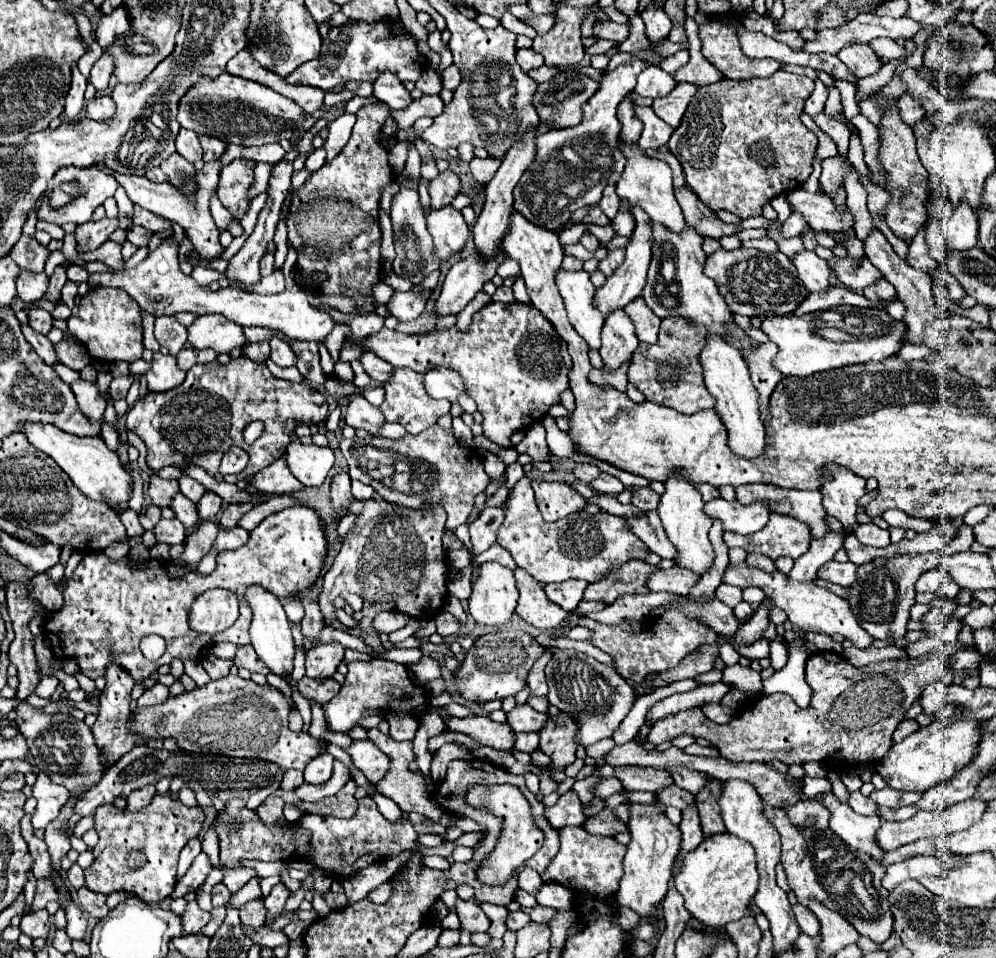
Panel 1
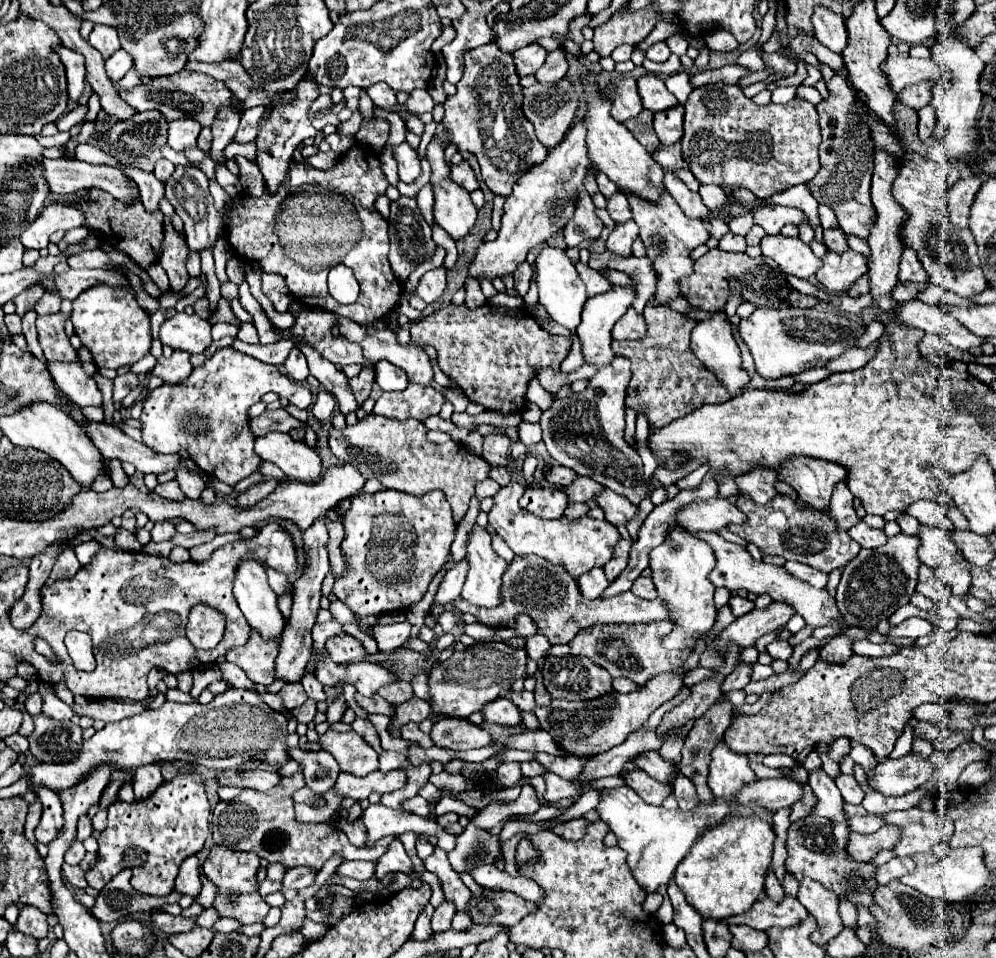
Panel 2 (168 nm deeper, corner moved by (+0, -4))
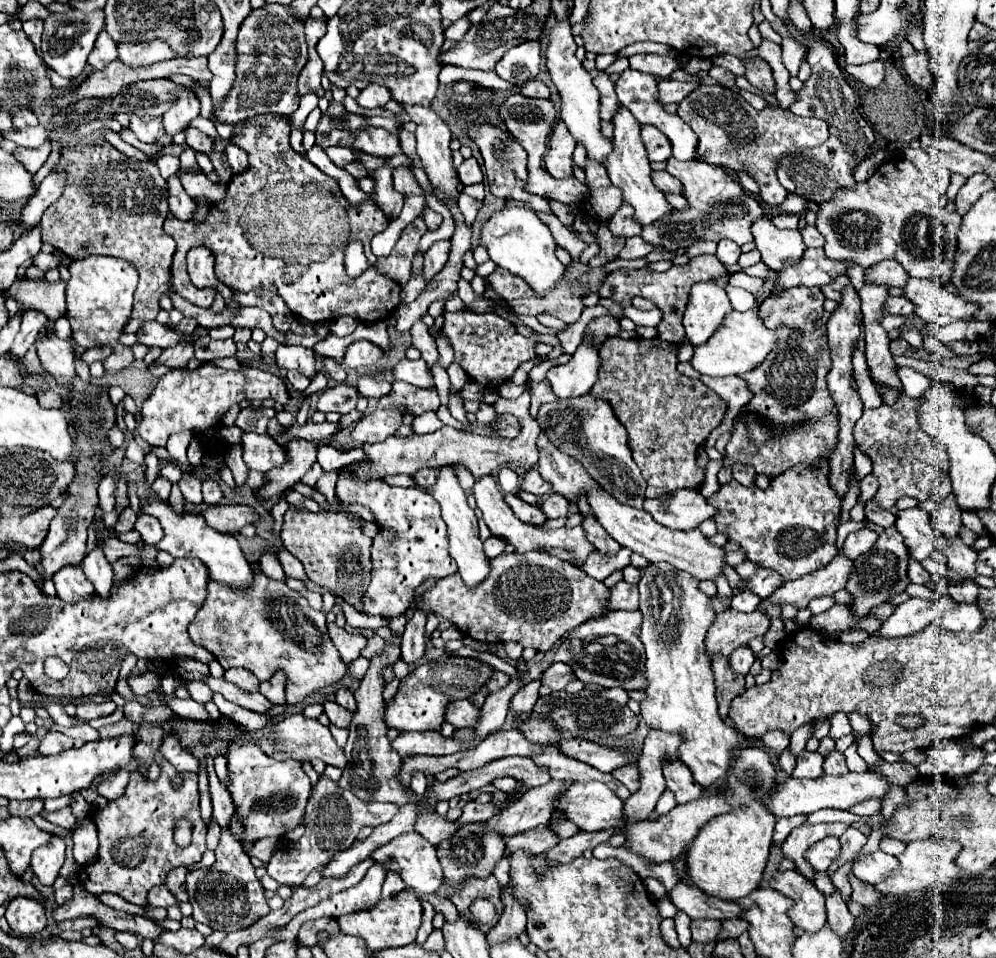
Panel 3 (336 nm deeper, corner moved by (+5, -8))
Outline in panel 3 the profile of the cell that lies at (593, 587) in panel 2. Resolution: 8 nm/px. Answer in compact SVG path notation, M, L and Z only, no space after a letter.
M620 547L620 551L614 553L614 555L602 555L600 551L592 551L586 557L582 569L590 577L594 577L598 581L604 581L604 577L608 577L610 573L628 567L630 565L630 555L632 555L632 551L624 549L624 547Z

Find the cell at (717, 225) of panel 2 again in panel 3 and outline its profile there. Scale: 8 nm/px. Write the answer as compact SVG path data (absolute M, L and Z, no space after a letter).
M674 157L668 159L666 171L680 179L682 183L682 197L688 201L688 209L678 209L676 213L670 211L660 223L652 223L642 229L640 237L650 243L652 247L662 247L666 251L676 251L682 247L690 247L696 241L720 241L730 239L738 245L752 241L752 221L756 217L764 217L760 203L748 195L738 181L734 181L726 169L718 165L710 165L706 161L676 161Z

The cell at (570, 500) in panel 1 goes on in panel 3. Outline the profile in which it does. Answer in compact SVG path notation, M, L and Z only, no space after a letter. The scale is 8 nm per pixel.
M504 495L504 501L508 503L508 507L514 511L514 515L530 525L542 525L546 521L544 513L540 513L538 505L528 505L524 503L518 495Z

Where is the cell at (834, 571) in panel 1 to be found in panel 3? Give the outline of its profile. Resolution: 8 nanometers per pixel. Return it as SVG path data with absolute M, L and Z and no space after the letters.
M758 569L752 577L744 579L744 581L738 583L736 587L738 587L740 591L752 591L752 593L756 593L760 599L766 599L766 597L770 597L770 595L778 589L780 583L782 583L782 577L780 577L780 575L774 575L770 569L768 569L768 571L766 571L766 569Z

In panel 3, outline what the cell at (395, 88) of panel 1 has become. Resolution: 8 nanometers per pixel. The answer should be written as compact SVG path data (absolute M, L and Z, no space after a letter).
M368 85L356 97L356 103L360 107L366 107L366 109L384 107L388 101L390 101L390 91L384 85Z

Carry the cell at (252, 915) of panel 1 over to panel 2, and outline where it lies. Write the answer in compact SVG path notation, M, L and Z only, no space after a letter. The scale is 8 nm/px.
M215 845L203 863L203 873L209 877L215 885L221 885L221 895L217 895L213 907L221 913L221 917L233 917L241 921L243 925L261 923L271 909L263 897L257 893L257 881L255 873L259 869L259 857L253 853L237 853L231 849L225 849L223 845Z

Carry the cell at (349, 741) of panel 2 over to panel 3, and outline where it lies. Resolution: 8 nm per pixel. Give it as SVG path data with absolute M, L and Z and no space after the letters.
M302 713L298 715L288 715L280 721L276 721L270 729L268 735L262 735L256 739L258 747L272 759L276 761L286 761L286 759L294 759L294 761L310 761L314 757L322 759L326 765L334 765L334 767L340 767L344 769L346 765L346 757L344 757L344 751L338 749L332 733L328 727L320 725L316 719L308 719L304 717Z

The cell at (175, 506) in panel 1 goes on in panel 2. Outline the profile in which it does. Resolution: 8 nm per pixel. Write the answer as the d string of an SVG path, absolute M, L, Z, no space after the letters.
M169 481L169 483L165 483L165 485L157 485L155 491L157 491L161 497L169 497L169 501L183 501L183 499L185 499L181 487L179 487L175 481Z

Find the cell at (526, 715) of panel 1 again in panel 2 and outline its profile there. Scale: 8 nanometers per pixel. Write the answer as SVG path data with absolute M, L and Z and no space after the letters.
M499 697L497 701L493 701L493 705L485 705L483 715L487 721L499 723L499 725L521 725L523 723L521 711L507 697Z

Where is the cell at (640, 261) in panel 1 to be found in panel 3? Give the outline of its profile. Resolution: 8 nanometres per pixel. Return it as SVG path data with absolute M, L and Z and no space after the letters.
M588 339L578 347L578 351L572 355L570 363L566 363L562 367L552 367L548 371L548 381L550 381L552 393L560 399L586 395L592 389L592 385L596 383L598 365L600 365L600 355Z

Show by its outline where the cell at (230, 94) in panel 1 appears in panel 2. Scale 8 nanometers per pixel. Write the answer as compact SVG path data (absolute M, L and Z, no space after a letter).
M177 73L173 77L157 77L151 81L151 85L137 85L133 89L123 89L119 91L121 99L125 103L129 103L133 109L137 111L147 111L147 109L157 109L161 111L165 117L169 117L169 121L191 115L199 121L201 127L211 127L217 119L219 107L231 107L237 113L243 113L245 107L241 101L237 101L231 93L231 89L223 83L217 81L205 73Z

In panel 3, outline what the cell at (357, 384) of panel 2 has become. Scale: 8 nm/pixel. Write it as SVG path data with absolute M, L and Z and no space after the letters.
M338 383L334 387L328 387L322 397L318 399L316 409L322 413L350 413L356 407L358 401L358 389L346 385L346 383Z

